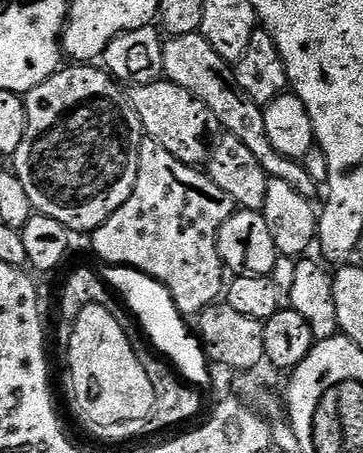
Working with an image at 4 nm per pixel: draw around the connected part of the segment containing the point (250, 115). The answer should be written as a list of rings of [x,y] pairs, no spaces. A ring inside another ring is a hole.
[[[191,32],[185,36],[173,36],[164,40],[164,76],[173,84],[190,90],[194,96],[203,102],[212,111],[213,121],[224,127],[223,131],[230,136],[237,136],[246,145],[246,150],[258,158],[262,170],[273,180],[290,182],[294,190],[298,190],[303,196],[315,197],[318,185],[303,163],[286,154],[278,154],[274,150],[274,142],[266,134],[266,122],[264,121],[264,108],[237,86],[234,76],[234,68],[227,60],[223,60],[206,42],[206,38],[199,32]]]

